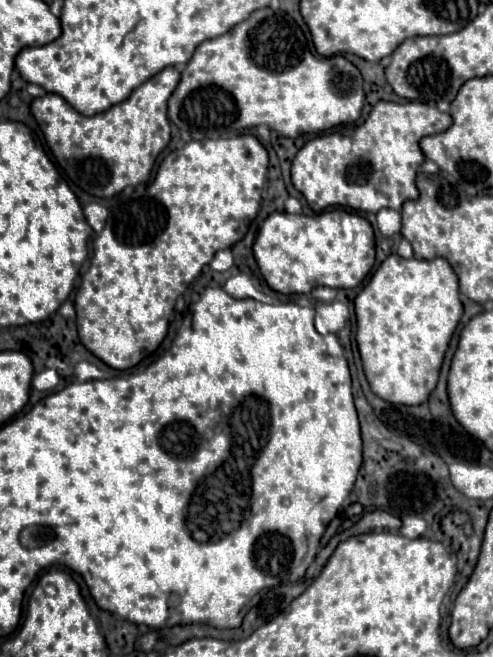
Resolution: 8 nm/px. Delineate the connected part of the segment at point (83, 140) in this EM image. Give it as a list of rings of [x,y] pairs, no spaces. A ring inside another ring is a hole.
[[[168,66],[138,86],[124,102],[94,116],[76,112],[58,94],[34,98],[30,110],[44,132],[52,156],[66,176],[96,198],[112,198],[126,186],[136,186],[150,178],[158,154],[170,142],[170,122],[166,108],[168,96],[174,92],[178,80],[180,72]]]

